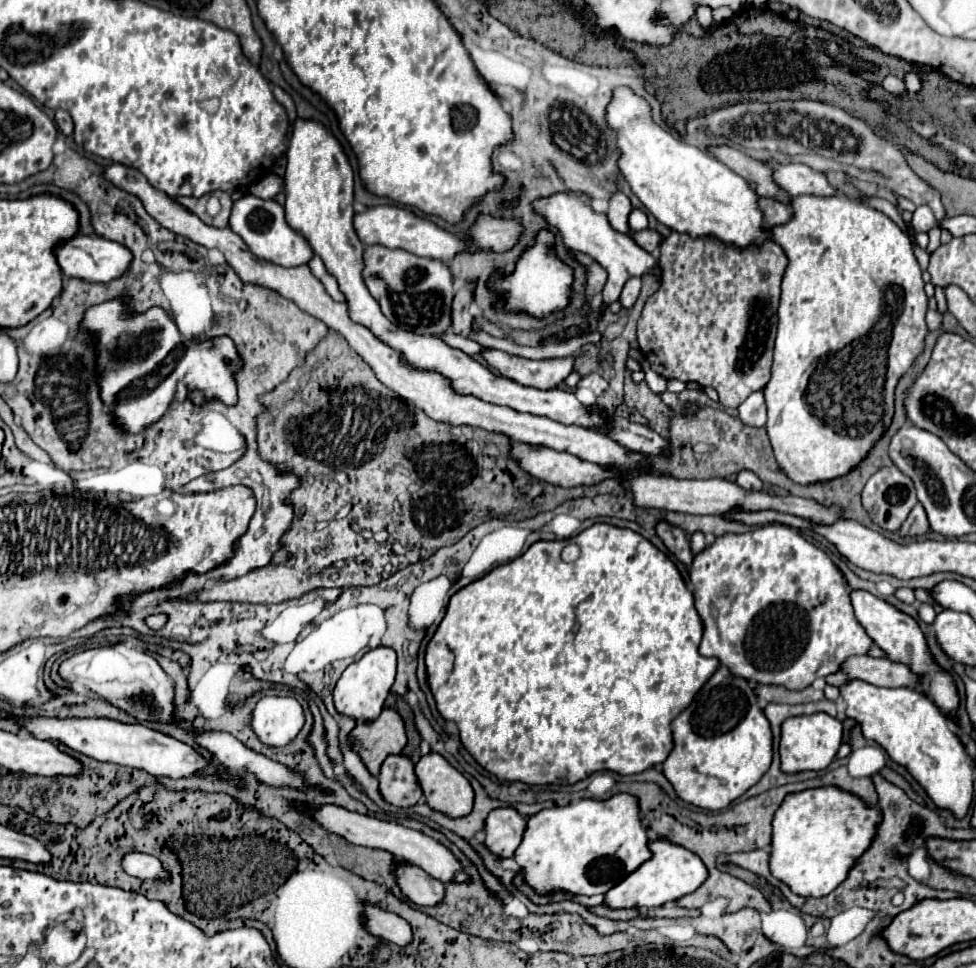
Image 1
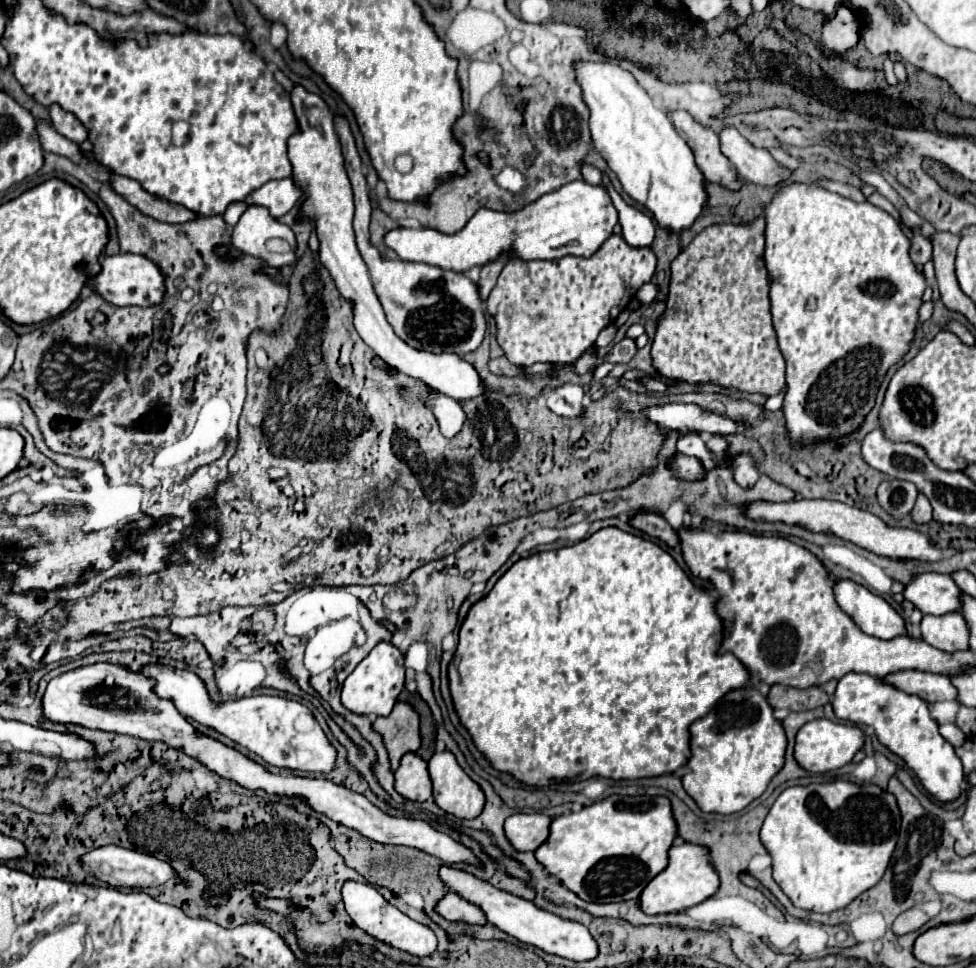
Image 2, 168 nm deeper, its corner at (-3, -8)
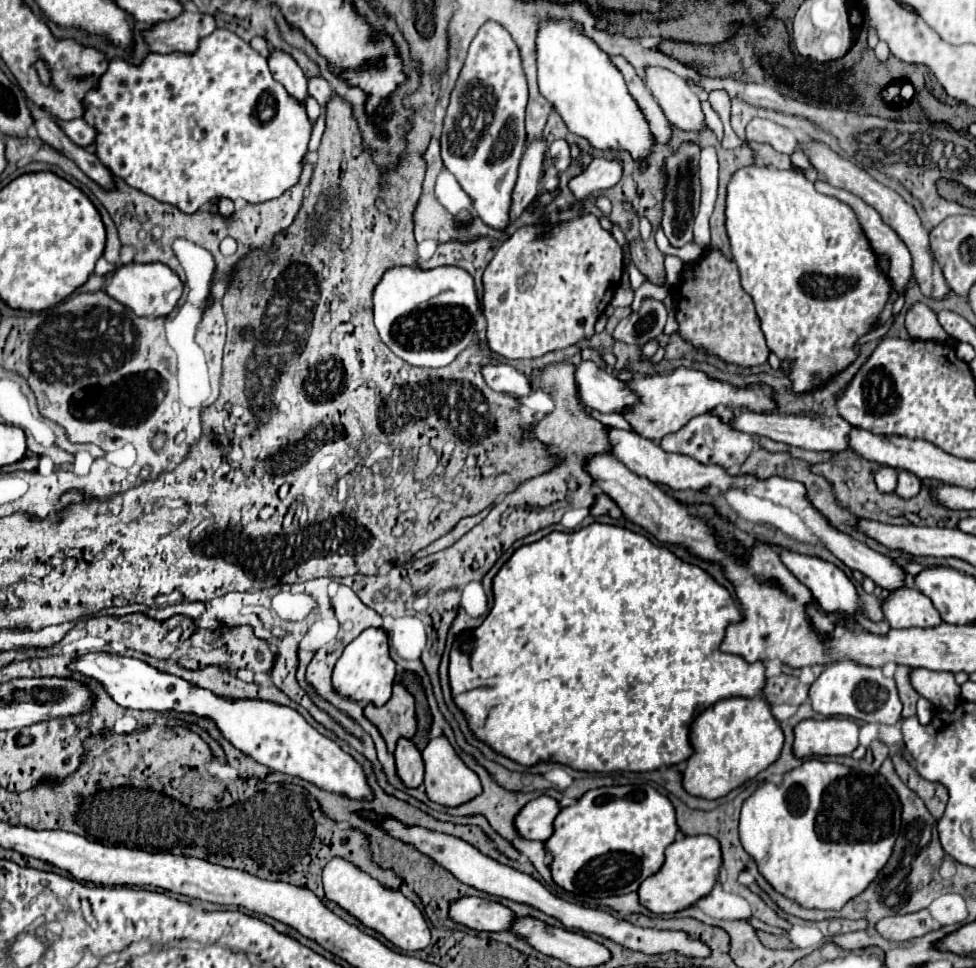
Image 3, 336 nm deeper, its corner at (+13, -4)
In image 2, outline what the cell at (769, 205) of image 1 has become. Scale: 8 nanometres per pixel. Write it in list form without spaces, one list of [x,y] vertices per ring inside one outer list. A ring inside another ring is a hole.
[[[758,217],[750,225],[712,225],[700,231],[692,243],[672,261],[670,293],[666,311],[658,323],[652,345],[652,361],[656,371],[666,379],[682,379],[688,383],[718,383],[746,393],[778,395],[784,389],[784,357],[778,349],[776,331],[770,317],[768,273],[762,261],[764,253],[764,219]]]

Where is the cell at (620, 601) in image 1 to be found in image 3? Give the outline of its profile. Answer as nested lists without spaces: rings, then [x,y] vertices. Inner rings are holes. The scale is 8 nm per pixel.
[[[592,523],[572,533],[554,531],[536,543],[522,545],[494,575],[492,595],[494,601],[486,619],[476,629],[472,629],[464,641],[460,639],[450,649],[450,689],[454,703],[464,713],[474,737],[522,767],[534,767],[538,763],[560,763],[588,773],[646,773],[664,765],[682,763],[692,755],[688,733],[692,719],[700,711],[726,697],[756,697],[766,683],[764,663],[756,661],[748,665],[738,655],[718,651],[728,623],[742,619],[732,595],[700,567],[682,563],[668,549],[658,547],[648,537],[624,527]]]

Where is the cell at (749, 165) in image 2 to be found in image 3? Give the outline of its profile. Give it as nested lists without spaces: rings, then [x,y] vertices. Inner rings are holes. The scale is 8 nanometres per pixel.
[[[652,67],[646,69],[646,85],[652,89],[674,127],[682,131],[706,129],[700,99],[684,79],[666,69]]]

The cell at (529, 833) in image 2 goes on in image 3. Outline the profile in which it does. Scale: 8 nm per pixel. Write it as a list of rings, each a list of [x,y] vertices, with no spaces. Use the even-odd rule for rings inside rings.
[[[540,795],[520,809],[514,817],[514,827],[522,839],[544,843],[552,835],[552,819],[556,819],[558,813],[558,803],[552,797]]]

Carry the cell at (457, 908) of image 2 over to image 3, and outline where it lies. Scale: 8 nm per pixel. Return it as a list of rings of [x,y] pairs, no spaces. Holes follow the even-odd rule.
[[[460,897],[450,901],[448,915],[452,921],[474,931],[506,931],[516,917],[508,907],[480,897]]]

